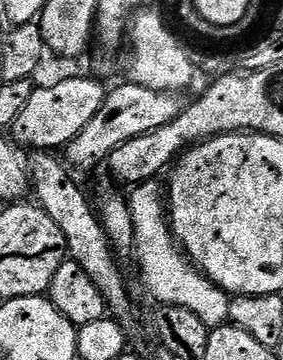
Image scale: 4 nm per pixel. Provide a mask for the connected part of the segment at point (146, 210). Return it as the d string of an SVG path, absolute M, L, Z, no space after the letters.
M145 183L135 186L128 197L130 215L134 219L134 254L136 253L136 265L140 268L140 281L144 284L144 289L160 305L173 305L174 307L186 307L186 311L194 311L202 323L206 323L209 330L218 328L228 321L230 315L230 297L224 290L205 277L193 262L189 261L183 248L172 236L170 222L166 216L166 197L161 186L156 183Z

